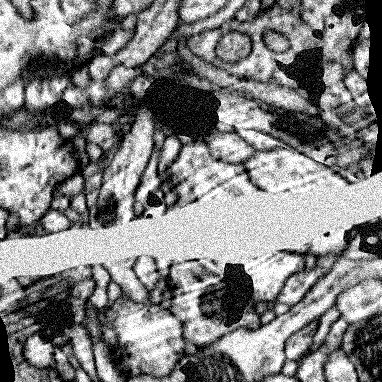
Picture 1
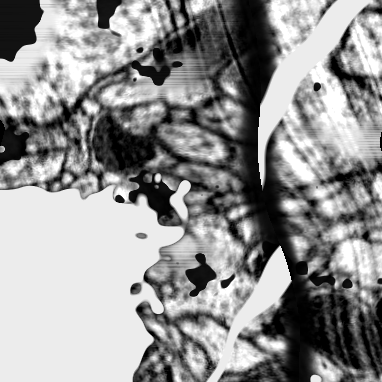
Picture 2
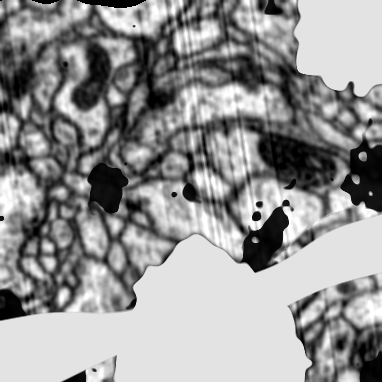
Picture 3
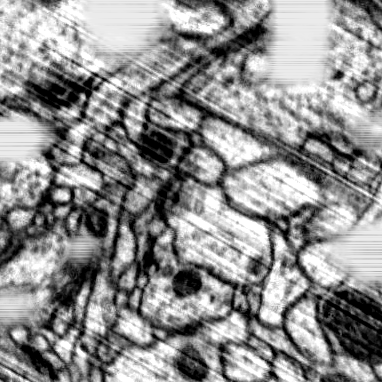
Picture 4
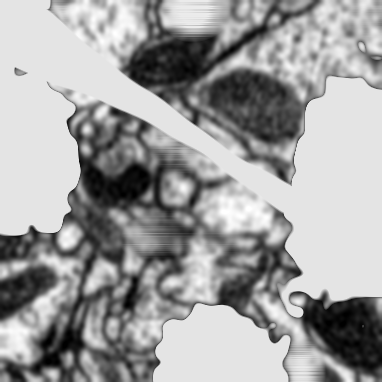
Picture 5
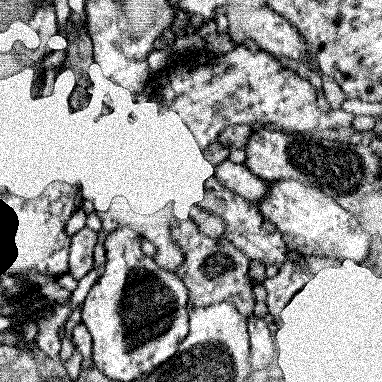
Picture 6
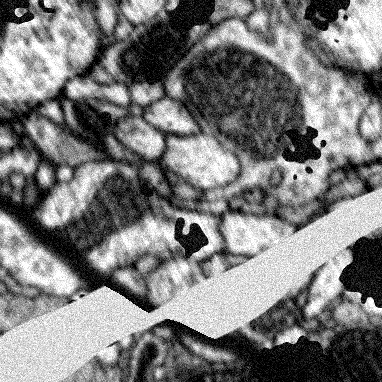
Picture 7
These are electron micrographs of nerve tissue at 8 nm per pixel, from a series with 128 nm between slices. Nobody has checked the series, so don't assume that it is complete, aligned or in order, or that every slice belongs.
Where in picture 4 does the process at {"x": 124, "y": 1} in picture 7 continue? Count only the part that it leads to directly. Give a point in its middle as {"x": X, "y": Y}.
{"x": 179, "y": 17}

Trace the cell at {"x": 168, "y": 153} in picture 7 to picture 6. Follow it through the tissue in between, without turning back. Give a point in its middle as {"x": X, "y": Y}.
{"x": 312, "y": 223}

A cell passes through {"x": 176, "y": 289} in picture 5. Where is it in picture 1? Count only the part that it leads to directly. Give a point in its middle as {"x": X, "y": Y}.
{"x": 222, "y": 193}

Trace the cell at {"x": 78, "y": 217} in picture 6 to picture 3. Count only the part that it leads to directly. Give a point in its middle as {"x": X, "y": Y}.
{"x": 30, "y": 264}

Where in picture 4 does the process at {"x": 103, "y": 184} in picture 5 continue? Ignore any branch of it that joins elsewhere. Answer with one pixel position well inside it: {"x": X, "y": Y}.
{"x": 162, "y": 149}

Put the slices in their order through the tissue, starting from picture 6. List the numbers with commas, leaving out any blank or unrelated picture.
6, 3, 1, 4, 5, 2, 7

